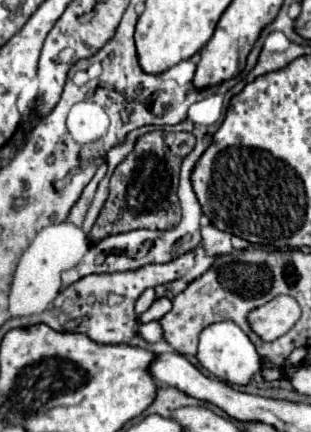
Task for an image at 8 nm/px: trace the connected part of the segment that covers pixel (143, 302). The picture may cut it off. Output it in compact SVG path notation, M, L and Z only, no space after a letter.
M148 288L148 290L138 298L138 302L136 302L136 314L140 316L142 312L146 312L146 310L150 308L150 304L154 302L154 298L156 298L156 296L154 296L154 290Z

